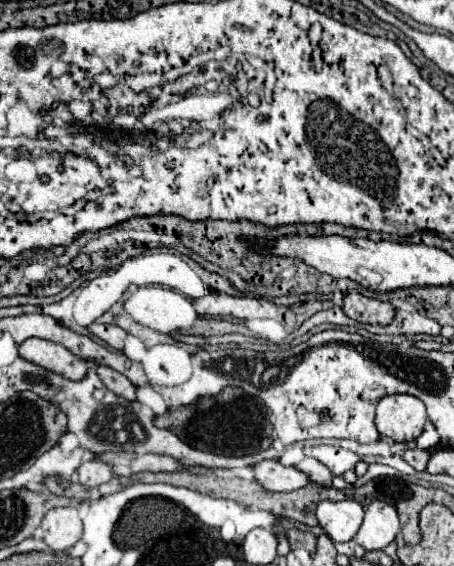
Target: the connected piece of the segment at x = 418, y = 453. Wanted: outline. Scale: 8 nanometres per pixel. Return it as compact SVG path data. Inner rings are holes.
M414 448L414 450L406 450L402 458L404 458L414 470L422 472L422 470L426 468L426 460L430 458L430 452L428 452L428 450L418 450L418 448Z

